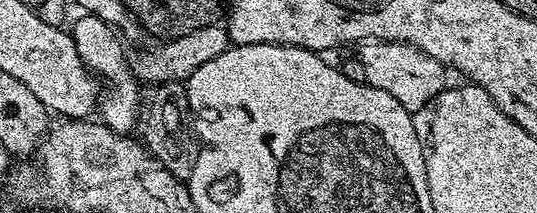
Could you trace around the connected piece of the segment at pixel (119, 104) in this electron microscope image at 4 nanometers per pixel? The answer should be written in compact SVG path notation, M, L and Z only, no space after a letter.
M82 18L77 22L75 28L72 28L74 37L74 45L77 48L77 53L80 54L82 63L87 69L110 82L115 89L112 96L106 99L103 104L100 104L100 118L103 124L117 135L127 135L135 126L138 116L138 87L139 81L131 68L131 65L126 64L124 52L118 42L119 37L113 29L107 28L101 20L97 18Z

